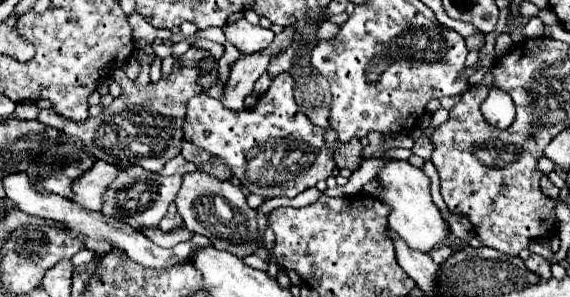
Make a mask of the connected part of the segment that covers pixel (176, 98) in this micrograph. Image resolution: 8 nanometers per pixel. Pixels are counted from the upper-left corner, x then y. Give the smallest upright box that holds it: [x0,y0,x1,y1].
[38,48,210,172]

